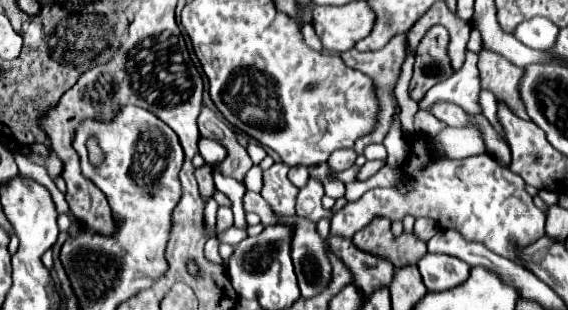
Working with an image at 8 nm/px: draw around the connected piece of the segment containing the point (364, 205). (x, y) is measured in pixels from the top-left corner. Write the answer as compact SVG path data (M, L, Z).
M415 137L409 161L405 163L405 171L413 179L413 191L407 195L401 195L395 189L367 191L361 199L347 203L341 211L335 211L329 217L329 237L341 235L349 239L359 229L369 225L375 215L383 215L395 221L409 213L413 217L431 217L443 229L455 229L467 241L483 243L493 253L525 267L521 259L517 259L519 251L545 235L545 215L539 207L535 207L531 195L525 193L525 181L507 167L497 165L497 161L487 153L465 159L433 161L425 139Z

